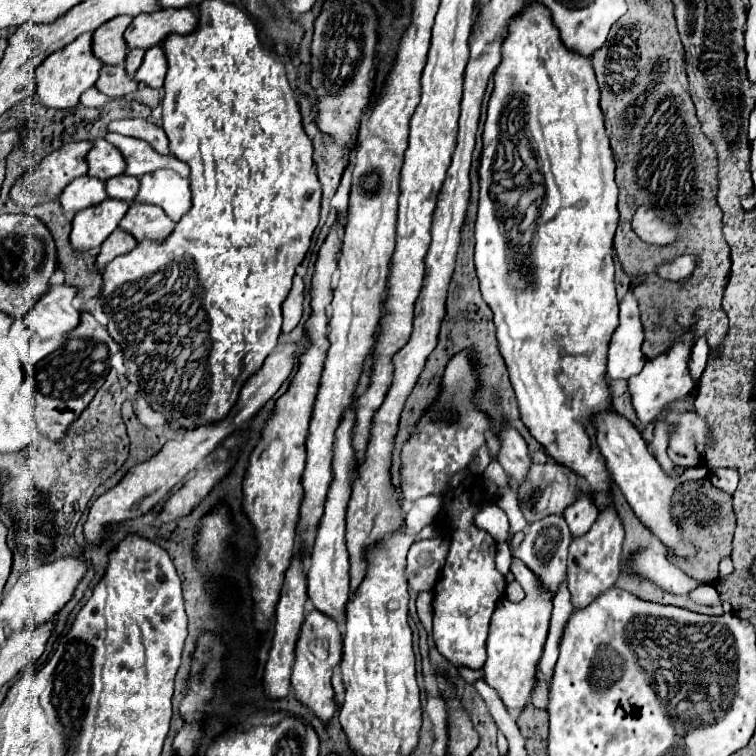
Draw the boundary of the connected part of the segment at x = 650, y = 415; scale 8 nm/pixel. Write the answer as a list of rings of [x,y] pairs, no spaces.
[[[678,343],[678,345],[674,345],[672,353],[664,353],[660,357],[656,357],[656,359],[646,361],[644,369],[638,375],[632,375],[628,379],[630,399],[632,399],[634,411],[636,411],[636,415],[638,415],[638,419],[640,419],[642,425],[654,423],[664,413],[664,407],[668,403],[672,403],[676,399],[682,399],[682,397],[686,397],[692,391],[694,383],[690,379],[688,365],[686,365],[688,353],[690,353],[690,345]]]

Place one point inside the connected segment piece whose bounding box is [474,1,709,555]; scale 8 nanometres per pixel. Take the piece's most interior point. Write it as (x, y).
(548, 274)

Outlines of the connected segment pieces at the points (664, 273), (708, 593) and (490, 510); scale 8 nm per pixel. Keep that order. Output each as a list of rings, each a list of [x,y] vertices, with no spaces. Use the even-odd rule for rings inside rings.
[[[682,255],[680,259],[672,261],[670,265],[664,265],[664,267],[660,267],[660,277],[664,277],[664,279],[676,279],[676,281],[680,281],[680,277],[686,277],[686,275],[690,275],[690,273],[692,273],[694,265],[696,265],[696,257]]]
[[[698,585],[696,589],[692,589],[688,593],[688,597],[700,605],[722,605],[722,599],[720,599],[720,593],[714,585]]]
[[[492,503],[490,507],[480,509],[480,513],[478,513],[478,527],[488,531],[496,539],[496,543],[506,543],[506,539],[510,535],[508,517],[496,503]]]

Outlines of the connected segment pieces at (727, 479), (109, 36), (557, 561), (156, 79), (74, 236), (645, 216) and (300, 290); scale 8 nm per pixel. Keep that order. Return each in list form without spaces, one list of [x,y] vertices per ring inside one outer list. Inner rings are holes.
[[[716,469],[716,471],[710,471],[710,477],[720,489],[730,491],[730,493],[738,485],[738,471],[736,469]]]
[[[120,15],[120,17],[114,17],[114,19],[102,23],[102,27],[94,31],[92,53],[104,65],[118,65],[124,61],[124,55],[126,55],[124,31],[130,25],[130,21],[132,21],[132,17]]]
[[[546,515],[528,525],[526,537],[524,537],[522,545],[514,551],[514,555],[518,559],[522,559],[532,571],[536,571],[536,575],[540,577],[544,587],[548,587],[556,593],[558,585],[562,583],[562,579],[566,575],[566,555],[568,555],[570,541],[572,541],[572,535],[570,535],[566,519],[562,515]]]
[[[150,47],[144,55],[144,61],[140,65],[140,69],[136,71],[134,79],[140,83],[144,81],[146,85],[160,89],[164,83],[164,75],[166,75],[166,57],[162,53],[162,47]]]
[[[106,199],[96,207],[88,207],[76,213],[72,221],[70,245],[76,251],[90,251],[92,247],[100,247],[104,239],[118,227],[126,211],[128,211],[128,203]]]
[[[640,207],[632,219],[632,229],[636,235],[646,241],[646,243],[656,243],[656,245],[668,245],[676,239],[676,231],[668,225],[664,225],[654,211]]]
[[[296,275],[292,289],[290,289],[286,301],[282,303],[282,315],[284,315],[282,331],[284,333],[290,333],[298,325],[298,321],[302,317],[302,303],[304,303],[304,283],[302,283],[302,277]]]

